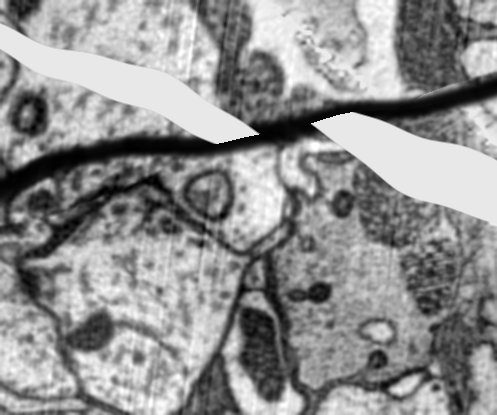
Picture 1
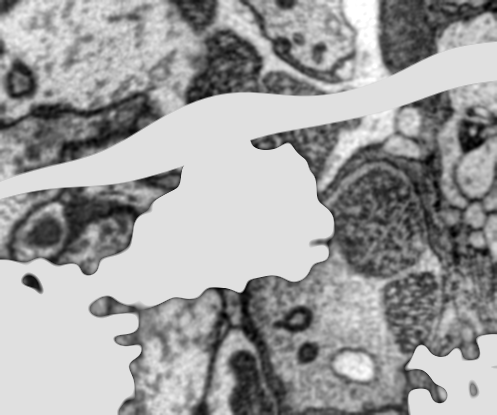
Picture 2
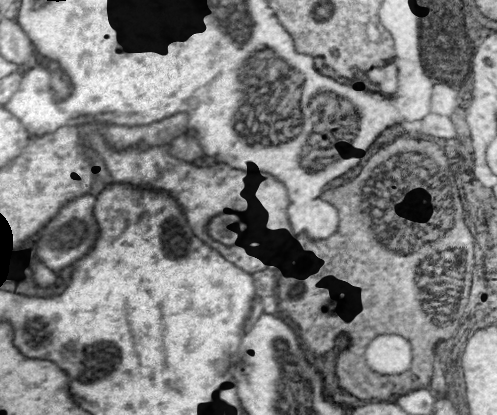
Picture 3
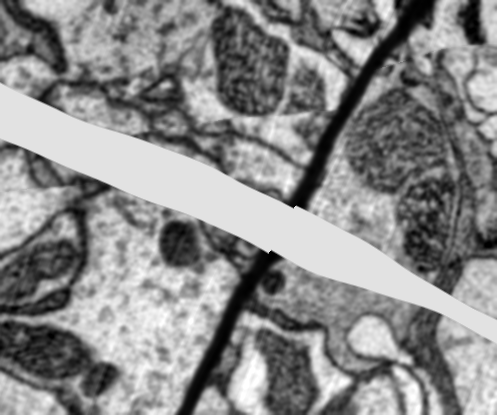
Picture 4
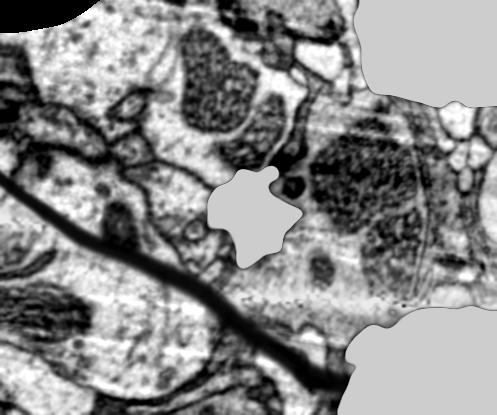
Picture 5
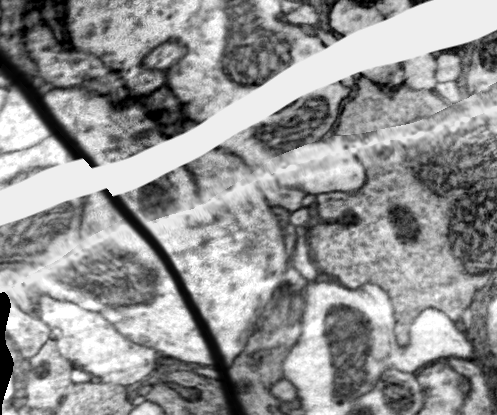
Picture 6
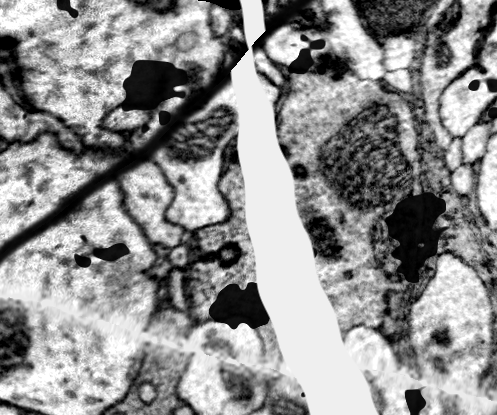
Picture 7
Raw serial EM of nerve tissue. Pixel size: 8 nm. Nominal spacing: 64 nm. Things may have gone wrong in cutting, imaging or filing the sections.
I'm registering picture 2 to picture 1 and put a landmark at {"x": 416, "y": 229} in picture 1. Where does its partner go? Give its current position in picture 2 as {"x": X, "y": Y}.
{"x": 397, "y": 262}

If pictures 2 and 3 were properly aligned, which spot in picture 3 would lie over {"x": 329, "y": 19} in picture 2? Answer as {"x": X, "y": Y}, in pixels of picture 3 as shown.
{"x": 367, "y": 29}

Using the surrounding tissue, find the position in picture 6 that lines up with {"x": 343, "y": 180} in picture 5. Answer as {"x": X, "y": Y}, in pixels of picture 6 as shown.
{"x": 431, "y": 152}

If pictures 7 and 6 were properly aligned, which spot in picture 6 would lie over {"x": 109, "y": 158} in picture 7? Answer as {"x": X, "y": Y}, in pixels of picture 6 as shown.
{"x": 147, "y": 95}

